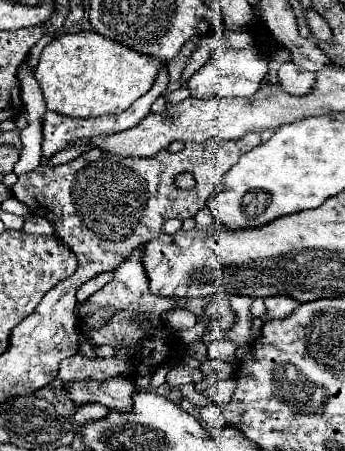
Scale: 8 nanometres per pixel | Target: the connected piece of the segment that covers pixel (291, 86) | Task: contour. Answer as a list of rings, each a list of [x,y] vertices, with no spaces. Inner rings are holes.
[[[288,61],[278,69],[280,85],[290,95],[306,95],[314,85],[314,73],[300,69],[296,63]]]

